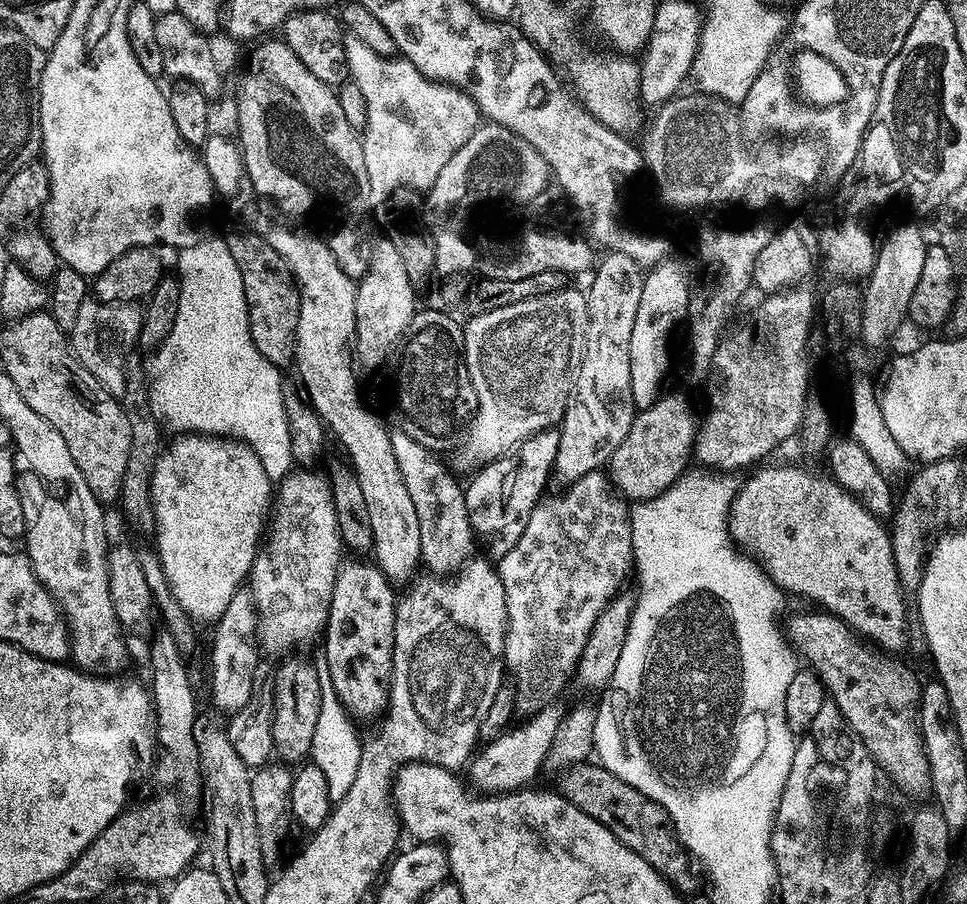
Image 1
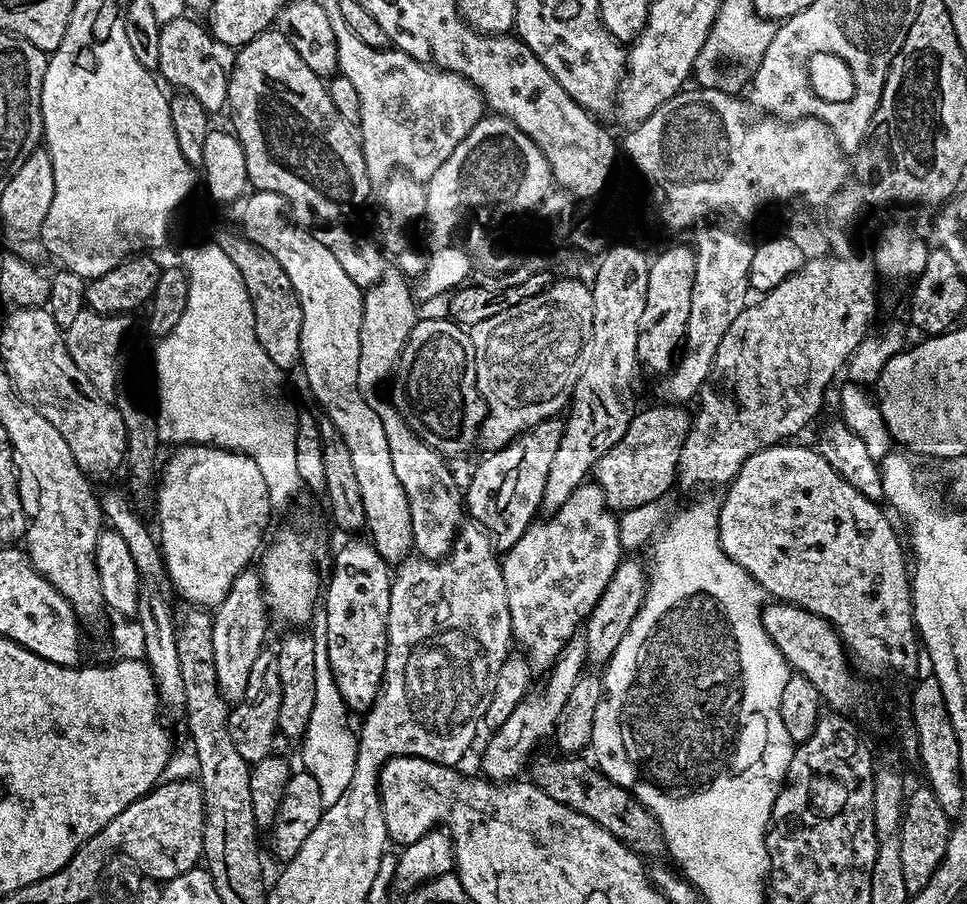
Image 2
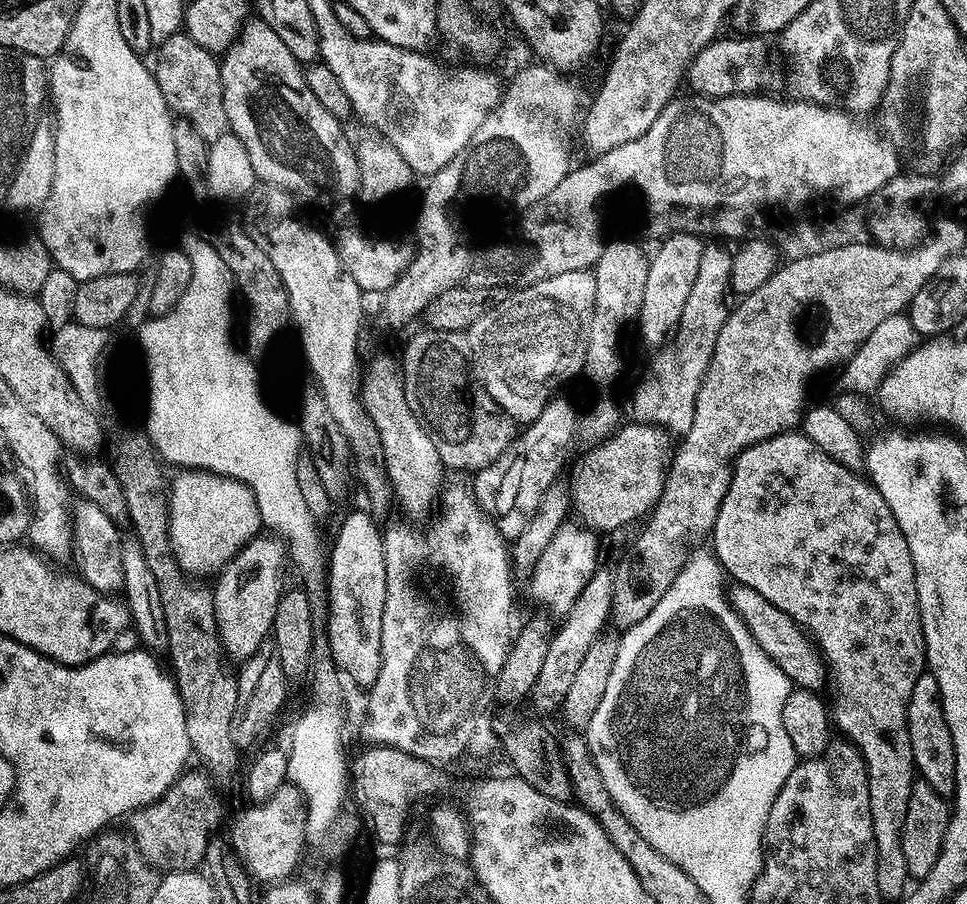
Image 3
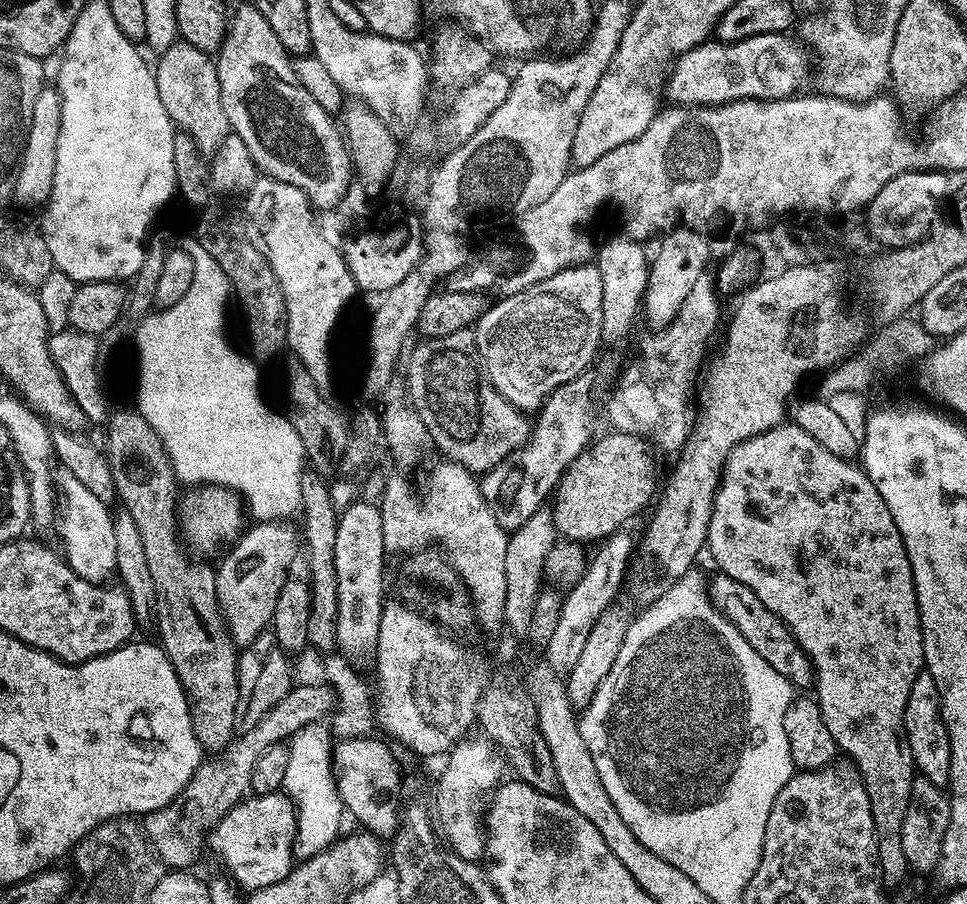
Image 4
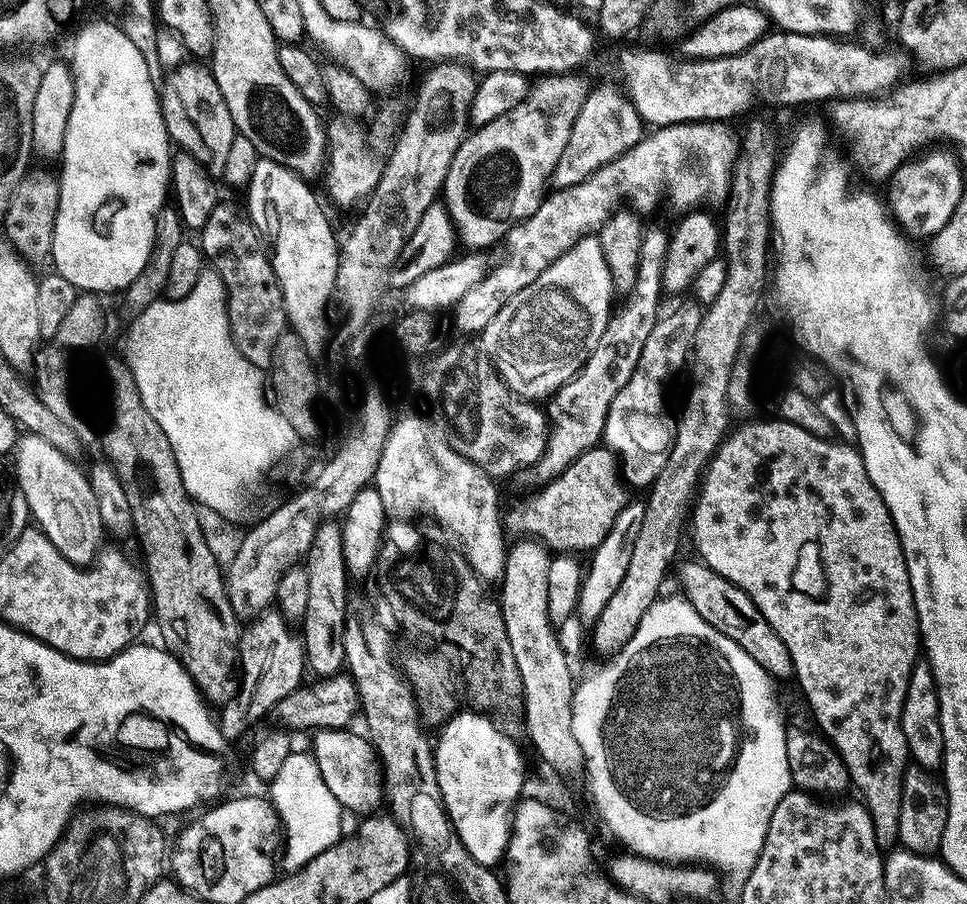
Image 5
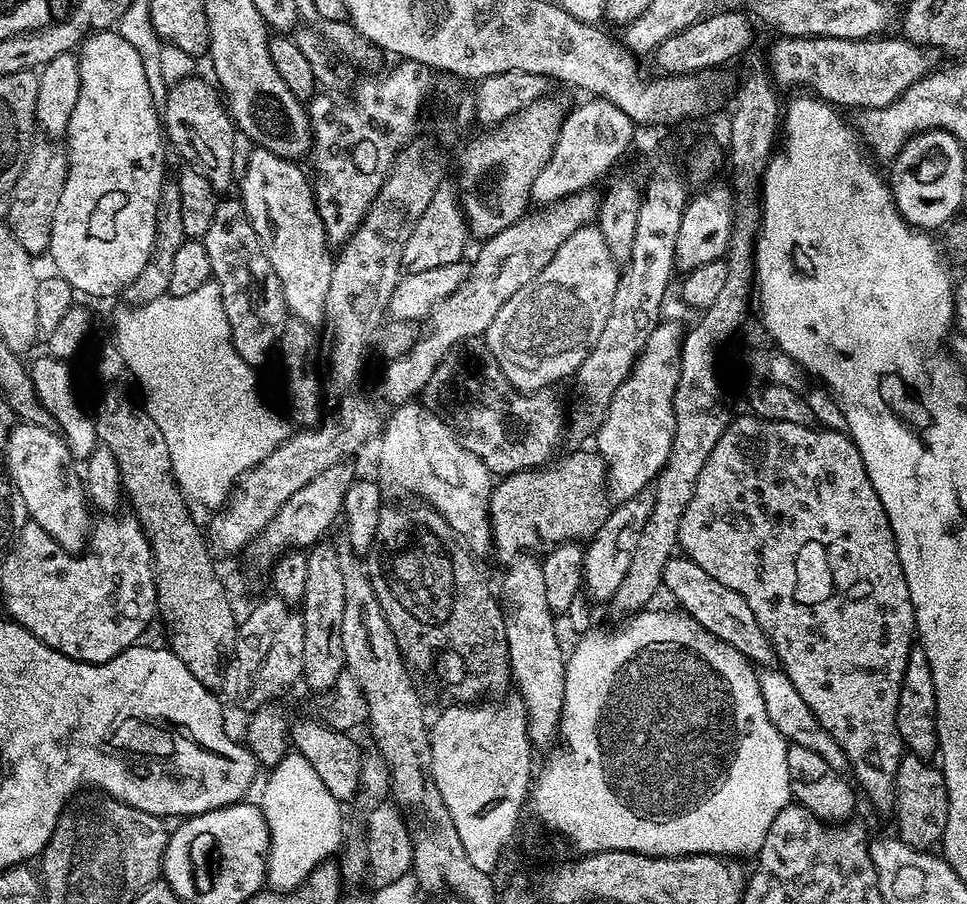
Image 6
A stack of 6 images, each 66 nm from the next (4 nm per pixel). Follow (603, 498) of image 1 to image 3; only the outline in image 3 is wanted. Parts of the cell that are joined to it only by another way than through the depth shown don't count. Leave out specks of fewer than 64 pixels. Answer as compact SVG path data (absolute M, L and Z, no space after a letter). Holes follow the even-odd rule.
M566 522L542 550L542 556L530 568L532 577L528 580L528 592L544 608L549 608L557 618L568 615L574 602L598 569L600 564L600 544L597 533L583 523Z

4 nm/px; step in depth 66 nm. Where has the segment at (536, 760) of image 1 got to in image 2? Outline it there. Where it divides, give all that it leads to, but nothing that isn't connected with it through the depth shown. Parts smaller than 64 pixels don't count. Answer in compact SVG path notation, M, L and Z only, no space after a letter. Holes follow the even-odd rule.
M573 638L547 673L548 681L540 689L529 691L500 729L491 735L493 737L489 740L480 762L483 770L481 773L487 779L493 782L510 782L527 769L540 740L546 737L549 739L555 733L558 716L566 706L566 698L570 698L570 690L574 690L574 682L585 671L587 658L584 639Z

